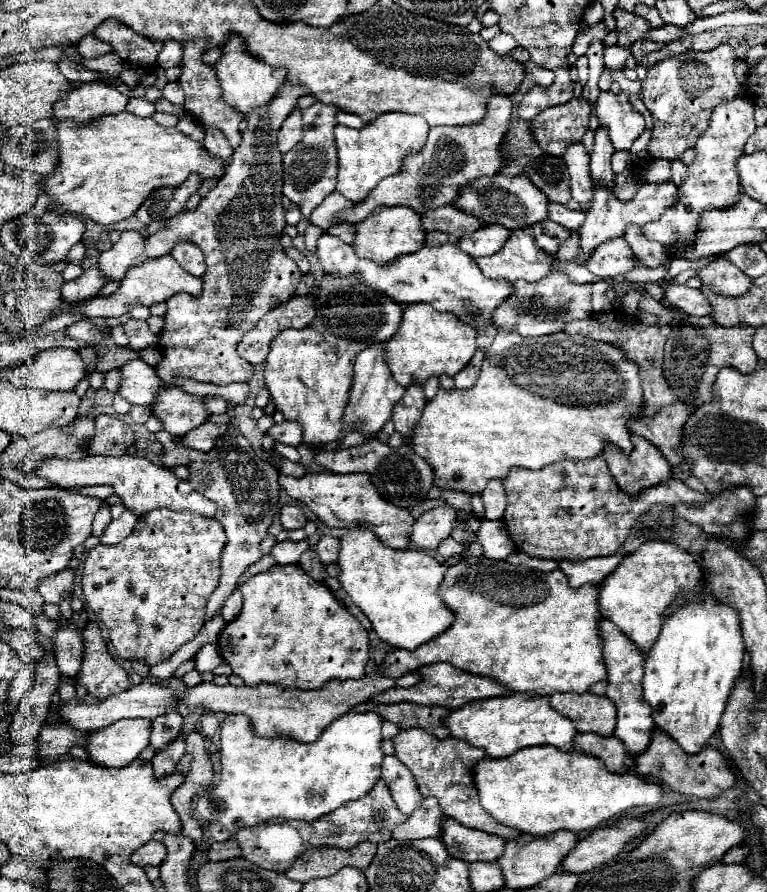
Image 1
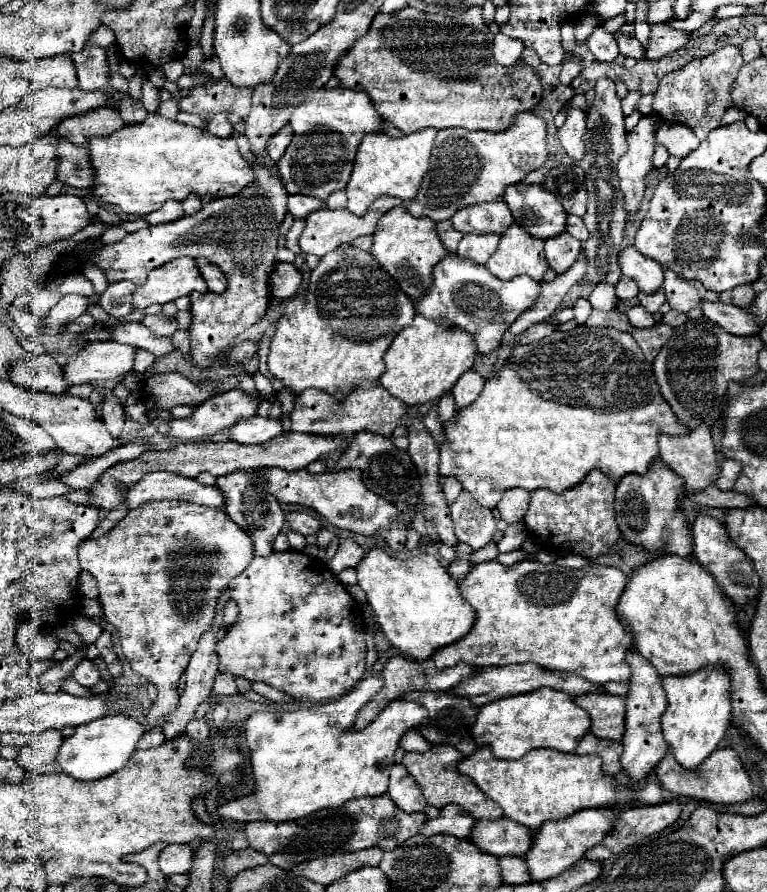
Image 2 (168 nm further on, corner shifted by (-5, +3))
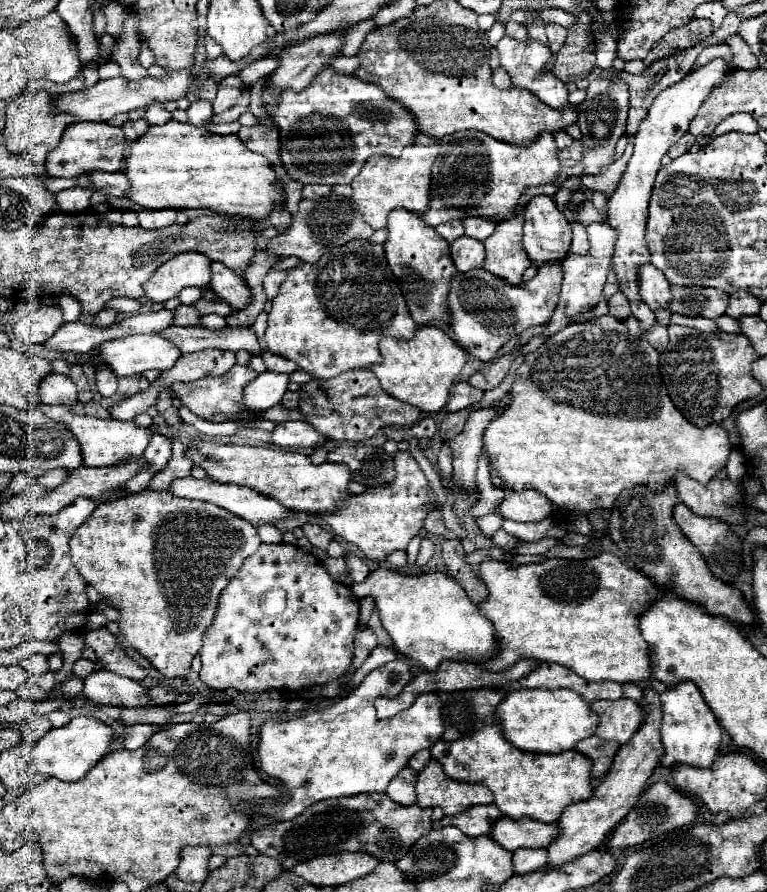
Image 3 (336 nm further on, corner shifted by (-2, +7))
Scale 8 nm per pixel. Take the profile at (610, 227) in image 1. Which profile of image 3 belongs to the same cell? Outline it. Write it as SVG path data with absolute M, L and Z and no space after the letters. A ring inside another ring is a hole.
M600 316L594 318L590 322L582 322L582 324L574 324L574 326L566 326L562 328L554 338L546 340L546 346L542 346L536 352L530 352L524 358L524 364L516 370L516 378L514 384L508 392L510 402L502 408L502 412L490 420L490 424L486 426L484 434L482 434L482 442L484 442L484 450L488 454L488 462L490 468L502 478L504 488L512 490L512 492L522 492L526 488L538 490L542 492L546 498L550 498L552 504L556 506L568 506L568 508L578 508L584 512L590 512L594 508L612 508L614 500L618 498L618 494L626 488L632 488L636 484L646 484L652 490L662 490L668 482L672 482L674 474L678 470L686 472L690 478L706 484L728 460L728 454L732 450L732 444L728 440L728 432L722 426L708 426L708 428L698 428L694 424L690 424L672 404L668 390L660 378L660 370L658 370L658 352L654 346L650 346L646 340L640 340L636 336L632 336L624 322L612 318L612 316Z

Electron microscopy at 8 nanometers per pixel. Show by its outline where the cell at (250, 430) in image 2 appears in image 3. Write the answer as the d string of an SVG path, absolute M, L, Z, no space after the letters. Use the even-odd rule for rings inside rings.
M278 422L272 430L272 444L280 448L314 448L324 442L324 436L306 422Z

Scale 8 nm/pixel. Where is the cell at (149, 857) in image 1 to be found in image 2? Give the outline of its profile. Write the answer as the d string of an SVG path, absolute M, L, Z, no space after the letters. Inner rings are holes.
M171 844L165 846L159 854L159 868L165 876L189 874L193 862L193 848L189 844Z

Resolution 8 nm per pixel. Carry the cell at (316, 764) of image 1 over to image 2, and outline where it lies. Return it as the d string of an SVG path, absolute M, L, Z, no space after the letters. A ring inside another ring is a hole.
M381 672L363 678L355 690L327 704L305 706L293 712L257 712L245 720L255 792L219 806L225 820L289 822L311 816L321 808L337 808L351 798L381 796L387 792L395 750L405 732L427 726L427 710L415 702L397 700L385 706L365 730L353 730L361 708L381 690Z

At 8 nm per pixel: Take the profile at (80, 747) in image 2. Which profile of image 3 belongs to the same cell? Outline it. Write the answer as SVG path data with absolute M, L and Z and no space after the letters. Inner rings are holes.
M76 716L66 726L52 728L48 734L44 734L36 742L32 764L44 776L54 776L54 778L66 780L66 782L82 780L110 752L114 736L116 734L114 734L112 726L108 726L100 720L88 718L88 716Z

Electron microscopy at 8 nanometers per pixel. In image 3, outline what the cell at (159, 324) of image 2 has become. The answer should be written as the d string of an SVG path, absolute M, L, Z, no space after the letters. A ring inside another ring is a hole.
M178 306L174 310L174 324L176 326L194 326L198 324L200 314L194 310L194 306Z

